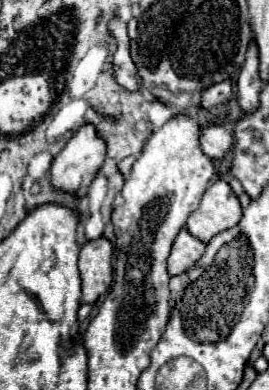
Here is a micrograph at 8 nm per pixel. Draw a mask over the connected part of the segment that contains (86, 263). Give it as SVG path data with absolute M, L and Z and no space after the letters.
M99 237L87 241L79 253L79 273L81 273L81 303L95 303L103 293L109 291L113 279L113 245Z

